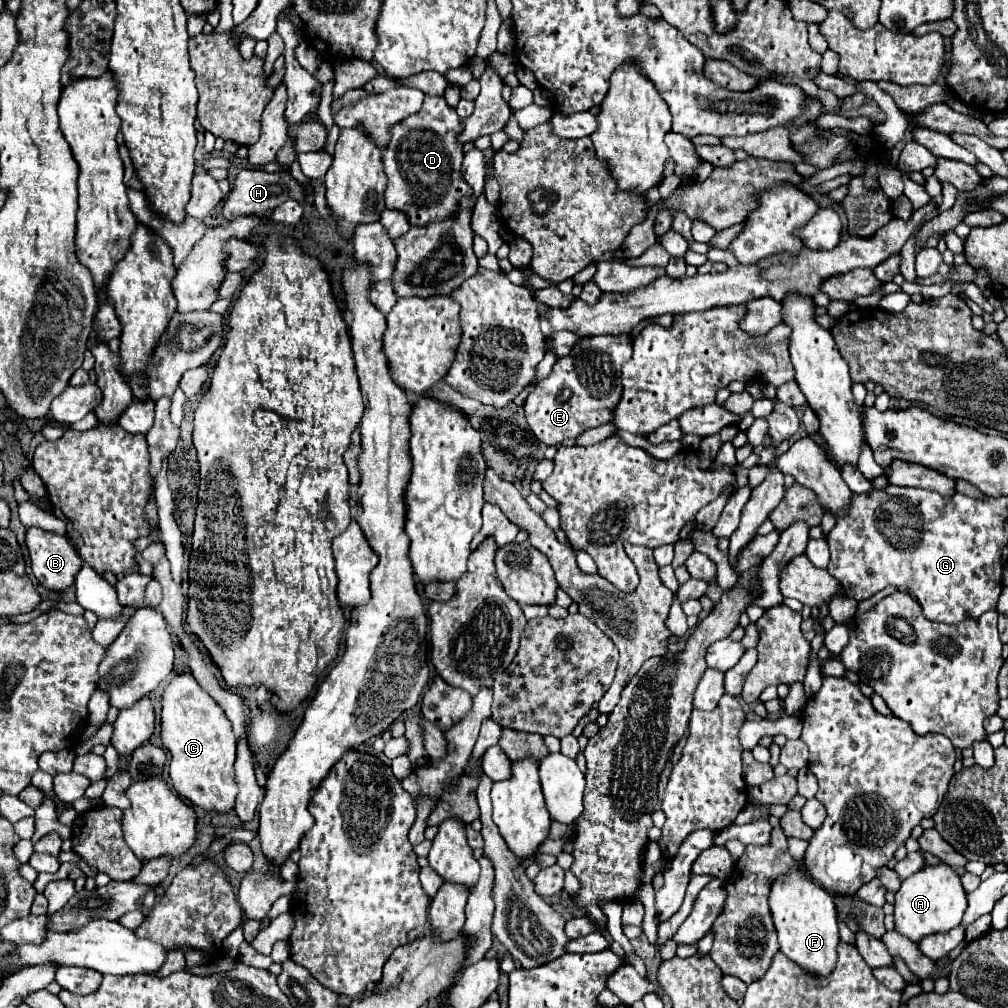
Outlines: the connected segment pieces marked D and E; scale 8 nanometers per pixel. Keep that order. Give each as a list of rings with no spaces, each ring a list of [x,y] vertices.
[[[425,94],[421,110],[391,126],[389,132],[391,140],[383,150],[385,174],[389,178],[385,190],[387,208],[407,214],[411,226],[455,218],[459,214],[459,202],[473,196],[471,186],[461,174],[461,118],[455,108],[445,102],[445,96]]]
[[[591,336],[573,346],[571,354],[559,358],[551,374],[537,384],[537,390],[525,400],[529,428],[537,440],[557,446],[567,438],[575,438],[587,428],[611,422],[611,412],[621,398],[621,366],[631,358],[629,336]]]

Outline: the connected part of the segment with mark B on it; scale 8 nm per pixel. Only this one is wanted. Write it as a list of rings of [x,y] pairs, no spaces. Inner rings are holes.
[[[33,526],[27,528],[25,542],[31,556],[31,568],[39,584],[53,590],[65,590],[73,584],[83,562],[67,536]]]

